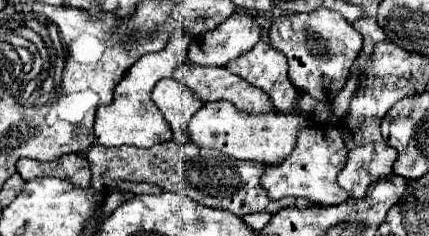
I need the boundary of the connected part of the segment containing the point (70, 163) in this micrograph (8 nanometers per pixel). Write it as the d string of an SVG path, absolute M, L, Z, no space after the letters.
M78 153L62 155L56 161L20 159L16 163L16 169L26 181L36 179L36 177L60 177L60 179L70 181L72 185L78 185L78 187L88 187L90 185L88 161Z

